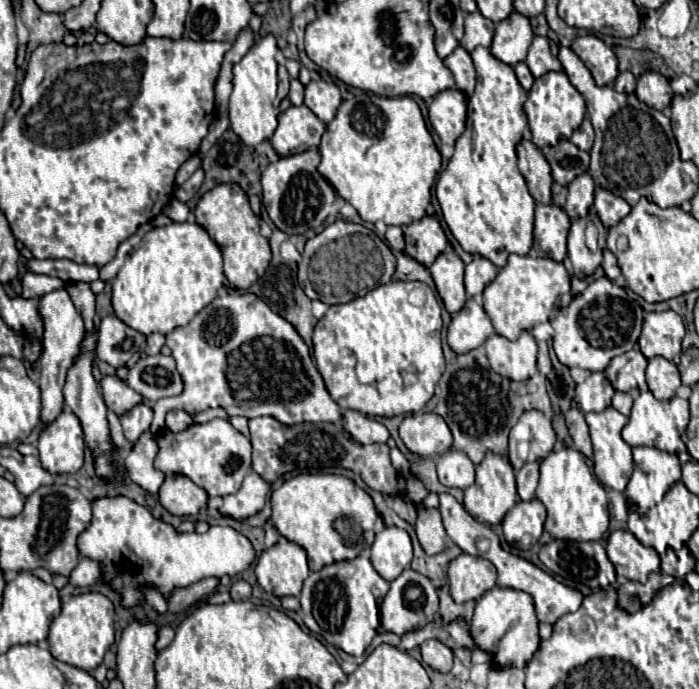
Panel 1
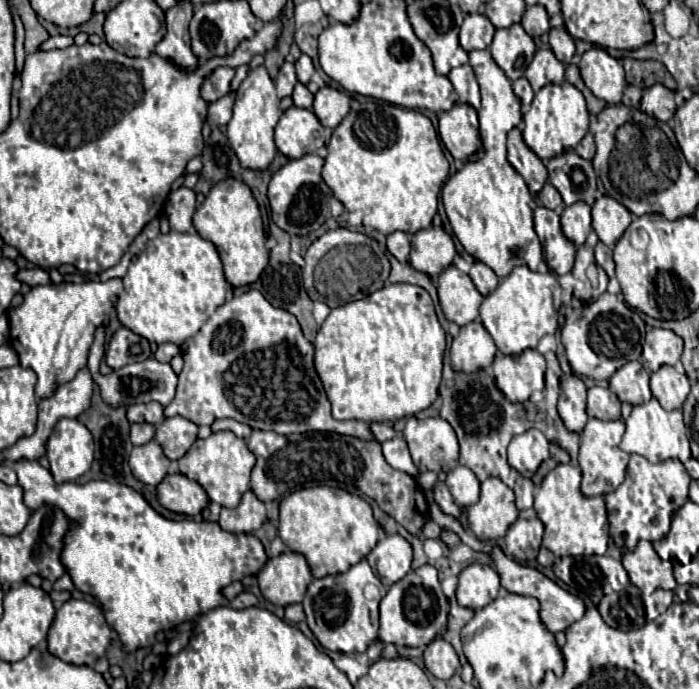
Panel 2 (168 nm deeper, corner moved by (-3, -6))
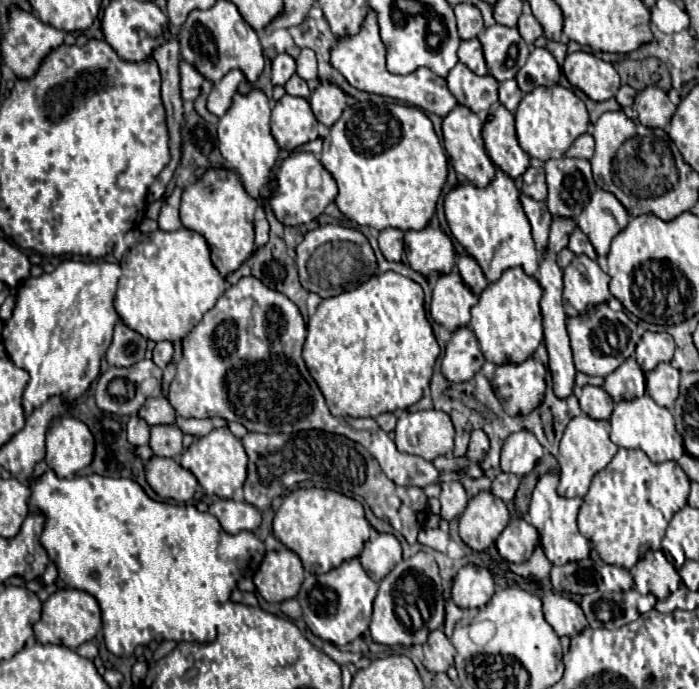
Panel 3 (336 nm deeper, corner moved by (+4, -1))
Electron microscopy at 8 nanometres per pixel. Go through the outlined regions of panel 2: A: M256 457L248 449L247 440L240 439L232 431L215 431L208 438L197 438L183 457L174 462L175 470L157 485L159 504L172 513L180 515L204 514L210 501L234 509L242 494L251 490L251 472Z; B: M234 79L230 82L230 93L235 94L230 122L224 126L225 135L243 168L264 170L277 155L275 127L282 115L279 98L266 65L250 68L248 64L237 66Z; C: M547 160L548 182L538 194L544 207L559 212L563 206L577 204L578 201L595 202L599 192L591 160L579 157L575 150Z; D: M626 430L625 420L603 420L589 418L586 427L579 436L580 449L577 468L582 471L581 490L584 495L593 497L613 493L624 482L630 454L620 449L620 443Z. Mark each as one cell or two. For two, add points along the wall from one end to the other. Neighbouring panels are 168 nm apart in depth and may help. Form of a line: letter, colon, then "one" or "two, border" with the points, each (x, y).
A: two, border (174, 470), (194, 480), (210, 500)
B: two, border (250, 68), (247, 75), (239, 83), (235, 93)
C: two, border (548, 182), (559, 192), (563, 205)
D: one

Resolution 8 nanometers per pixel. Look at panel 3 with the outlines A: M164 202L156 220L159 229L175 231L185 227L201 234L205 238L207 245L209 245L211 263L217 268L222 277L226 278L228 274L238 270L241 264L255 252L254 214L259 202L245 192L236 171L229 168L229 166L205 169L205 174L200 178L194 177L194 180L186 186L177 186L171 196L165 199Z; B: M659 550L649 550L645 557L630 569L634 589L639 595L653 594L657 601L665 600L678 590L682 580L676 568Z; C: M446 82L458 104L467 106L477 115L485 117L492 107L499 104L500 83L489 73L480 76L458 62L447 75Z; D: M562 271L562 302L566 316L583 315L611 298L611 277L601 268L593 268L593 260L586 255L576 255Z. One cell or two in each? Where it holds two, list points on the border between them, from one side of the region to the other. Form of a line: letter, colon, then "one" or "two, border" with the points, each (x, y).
A: two, border (183, 186), (179, 200), (179, 219), (182, 226)
B: one
C: one
D: one

